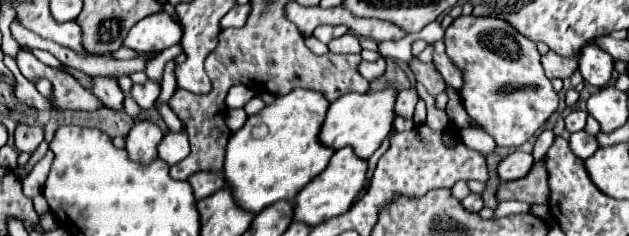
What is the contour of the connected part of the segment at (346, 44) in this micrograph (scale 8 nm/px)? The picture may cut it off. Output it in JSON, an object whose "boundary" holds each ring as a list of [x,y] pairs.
{"boundary":[[[347,32],[345,36],[331,40],[329,50],[335,52],[335,54],[351,54],[351,52],[357,54],[357,52],[361,52],[361,44],[359,44],[359,38],[353,32]]]}

